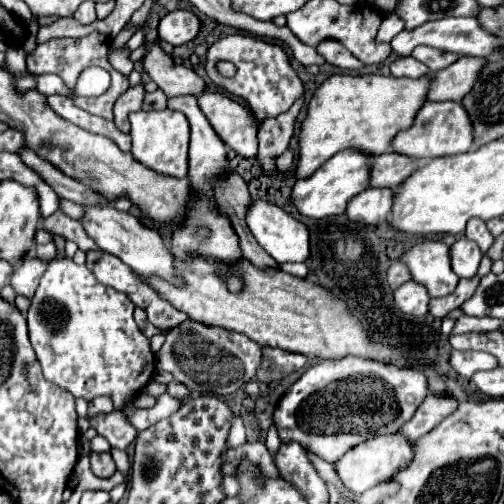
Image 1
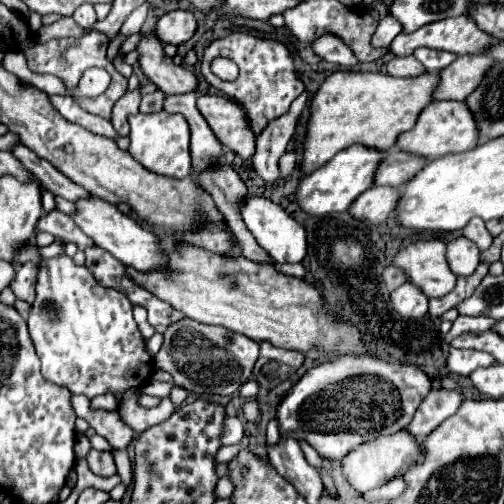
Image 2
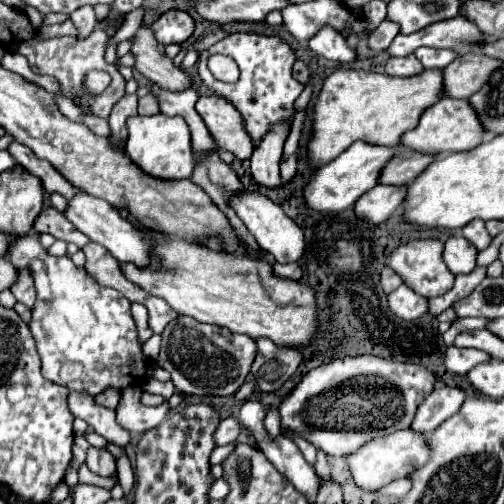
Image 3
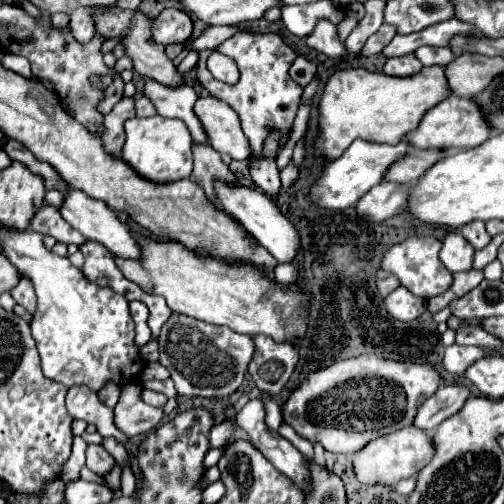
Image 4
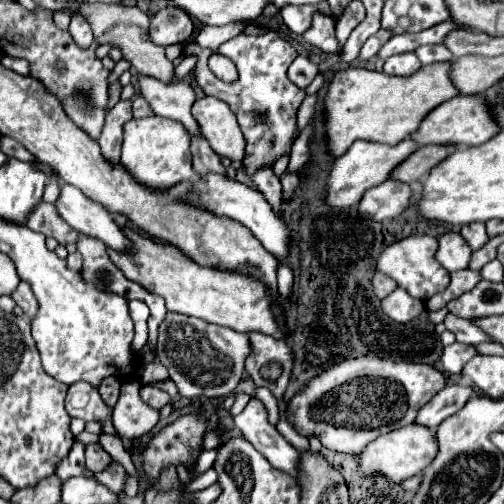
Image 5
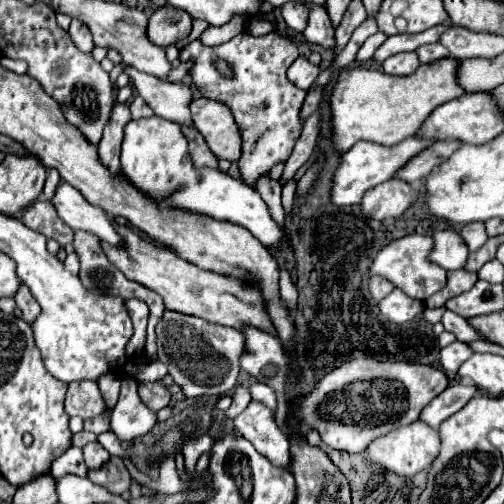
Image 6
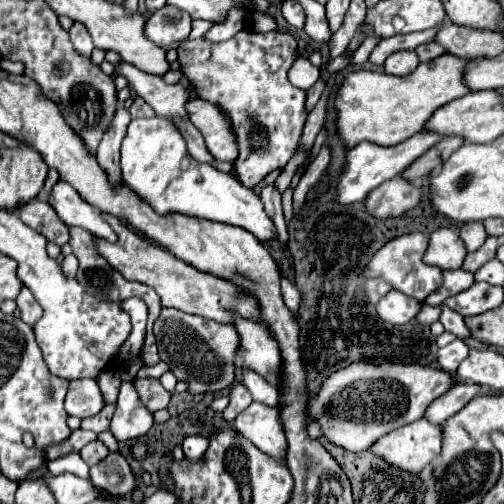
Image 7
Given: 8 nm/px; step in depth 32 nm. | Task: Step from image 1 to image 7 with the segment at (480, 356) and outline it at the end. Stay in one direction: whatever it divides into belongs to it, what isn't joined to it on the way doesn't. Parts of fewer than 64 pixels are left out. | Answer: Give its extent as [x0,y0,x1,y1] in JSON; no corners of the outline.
[438,340,470,376]

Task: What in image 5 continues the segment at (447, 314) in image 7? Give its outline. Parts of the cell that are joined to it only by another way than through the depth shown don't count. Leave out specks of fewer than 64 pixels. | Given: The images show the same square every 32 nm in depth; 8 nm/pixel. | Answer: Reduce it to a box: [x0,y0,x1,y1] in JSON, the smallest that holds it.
[444,314,494,344]

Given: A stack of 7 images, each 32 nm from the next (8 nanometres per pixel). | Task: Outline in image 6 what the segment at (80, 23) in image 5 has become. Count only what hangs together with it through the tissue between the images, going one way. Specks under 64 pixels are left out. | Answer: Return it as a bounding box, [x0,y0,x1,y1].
[70,18,94,52]

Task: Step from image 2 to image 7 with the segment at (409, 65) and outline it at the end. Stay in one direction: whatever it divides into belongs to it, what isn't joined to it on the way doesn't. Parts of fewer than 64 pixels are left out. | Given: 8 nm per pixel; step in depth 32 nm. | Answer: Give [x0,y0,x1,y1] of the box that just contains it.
[384,50,420,76]

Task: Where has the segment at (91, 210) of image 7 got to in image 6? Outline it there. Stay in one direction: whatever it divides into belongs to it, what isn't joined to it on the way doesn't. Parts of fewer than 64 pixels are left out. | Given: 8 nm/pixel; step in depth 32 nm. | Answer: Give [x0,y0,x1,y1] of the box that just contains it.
[52,184,122,246]

